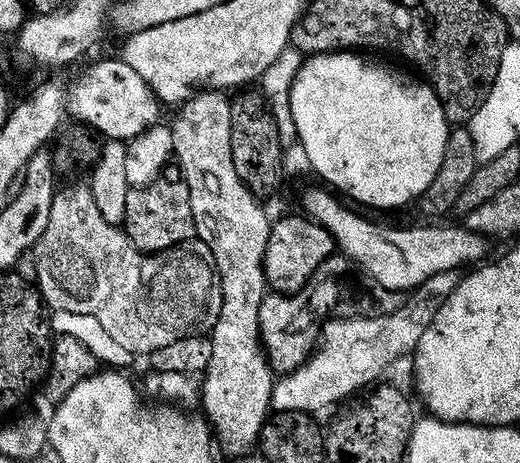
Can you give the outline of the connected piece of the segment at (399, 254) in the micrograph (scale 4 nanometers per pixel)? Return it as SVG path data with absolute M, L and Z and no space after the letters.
M312 188L304 196L303 211L308 219L316 221L321 228L326 229L334 238L337 249L355 263L370 281L380 284L386 290L408 294L411 293L411 288L426 283L431 276L436 276L439 272L452 272L463 264L476 266L487 257L484 255L488 252L490 240L483 232L474 232L464 226L387 228L384 224L375 224L374 221L359 216L355 212L357 209L347 208L339 195L320 188Z

